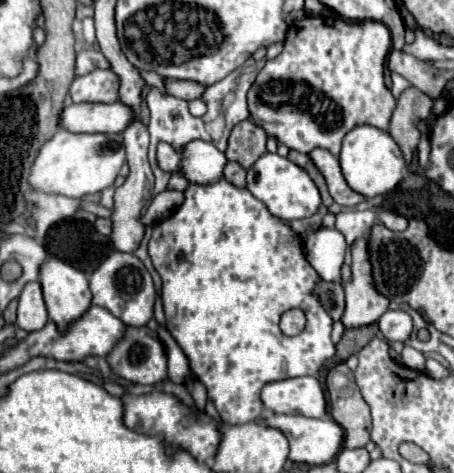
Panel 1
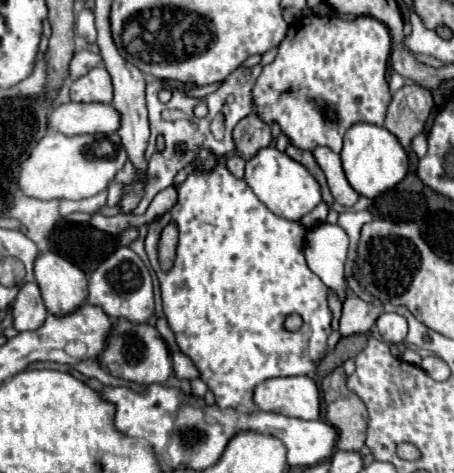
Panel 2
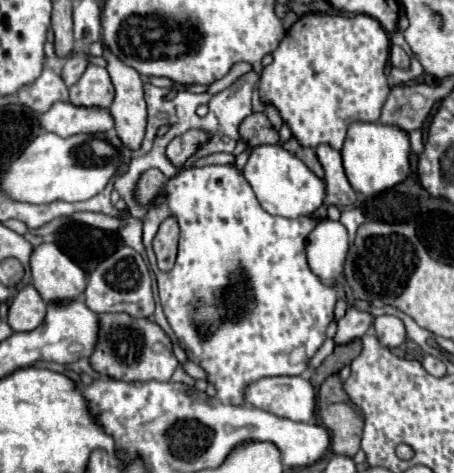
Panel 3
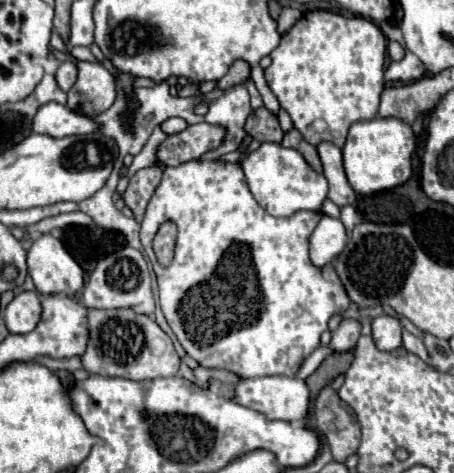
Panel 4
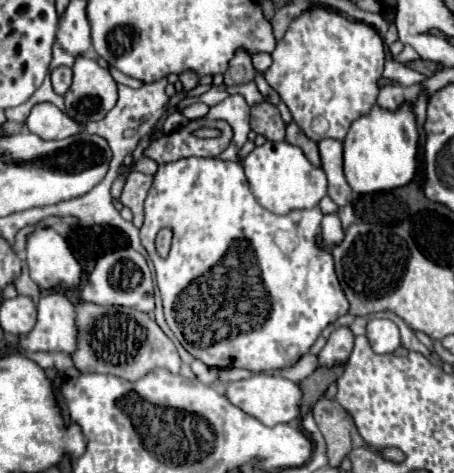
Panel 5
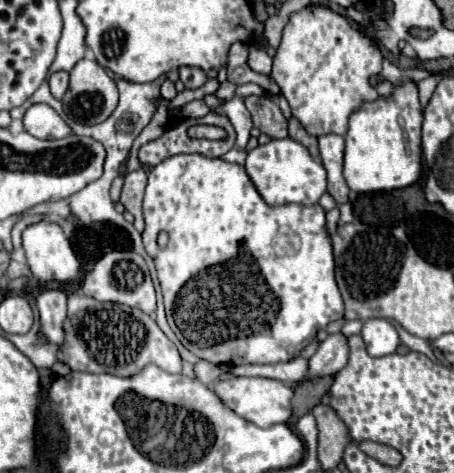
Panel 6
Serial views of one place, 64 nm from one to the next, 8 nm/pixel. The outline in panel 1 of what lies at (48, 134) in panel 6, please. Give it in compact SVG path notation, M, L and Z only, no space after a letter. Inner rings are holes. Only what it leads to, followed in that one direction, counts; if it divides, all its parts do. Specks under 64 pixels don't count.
M72 104L62 112L60 126L70 132L106 132L120 134L132 124L136 112L122 104Z

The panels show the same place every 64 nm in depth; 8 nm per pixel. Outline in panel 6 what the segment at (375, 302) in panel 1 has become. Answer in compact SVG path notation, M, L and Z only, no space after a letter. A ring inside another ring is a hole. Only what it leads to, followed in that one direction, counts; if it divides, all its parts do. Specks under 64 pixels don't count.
M342 332L330 334L318 348L318 352L310 358L308 378L328 376L340 372L348 362L348 340Z

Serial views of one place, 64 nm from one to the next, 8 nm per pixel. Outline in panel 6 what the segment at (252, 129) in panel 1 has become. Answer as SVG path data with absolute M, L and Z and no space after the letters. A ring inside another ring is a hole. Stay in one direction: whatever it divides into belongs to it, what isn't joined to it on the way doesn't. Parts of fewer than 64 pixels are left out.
M268 94L264 96L250 96L246 98L246 108L252 114L252 122L254 126L268 134L270 138L286 138L288 130L286 130L286 118L282 116L276 100Z

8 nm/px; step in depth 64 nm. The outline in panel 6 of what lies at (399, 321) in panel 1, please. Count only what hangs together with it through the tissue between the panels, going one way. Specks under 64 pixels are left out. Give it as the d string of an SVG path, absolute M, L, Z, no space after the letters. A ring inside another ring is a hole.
M384 318L366 320L364 328L362 328L362 338L366 342L368 354L374 358L396 352L398 344L400 344L400 338L398 338L394 324Z

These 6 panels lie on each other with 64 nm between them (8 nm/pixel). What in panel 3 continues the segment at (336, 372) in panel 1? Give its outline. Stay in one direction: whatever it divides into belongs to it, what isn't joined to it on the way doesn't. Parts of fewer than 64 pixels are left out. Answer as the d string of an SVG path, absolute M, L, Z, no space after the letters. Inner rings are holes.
M340 374L328 376L318 390L318 414L332 434L332 452L354 456L360 450L364 418L360 408L348 400Z

